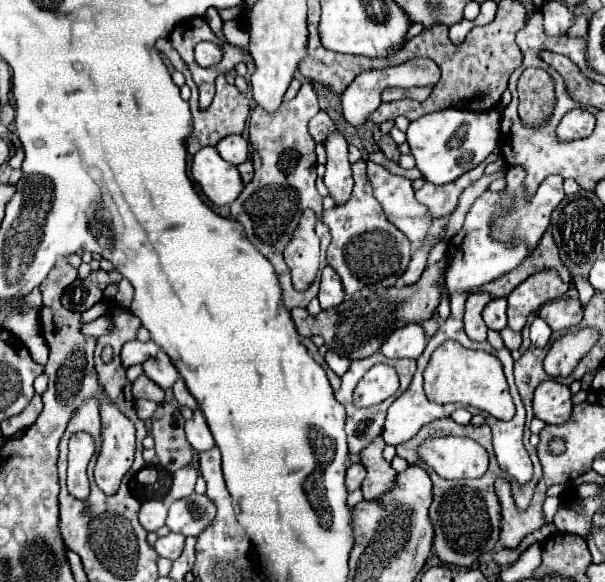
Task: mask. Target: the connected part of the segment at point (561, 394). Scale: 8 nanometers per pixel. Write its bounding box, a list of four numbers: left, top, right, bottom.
[534,379,572,425]

